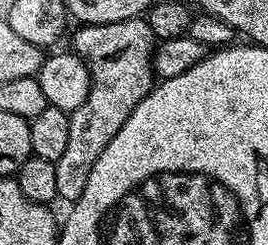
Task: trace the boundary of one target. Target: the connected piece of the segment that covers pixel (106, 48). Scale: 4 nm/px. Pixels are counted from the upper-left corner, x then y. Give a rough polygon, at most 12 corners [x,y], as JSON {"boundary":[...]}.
{"boundary":[[144,17],[81,24],[89,95],[69,114],[57,197],[77,202],[99,152],[155,85]]}

